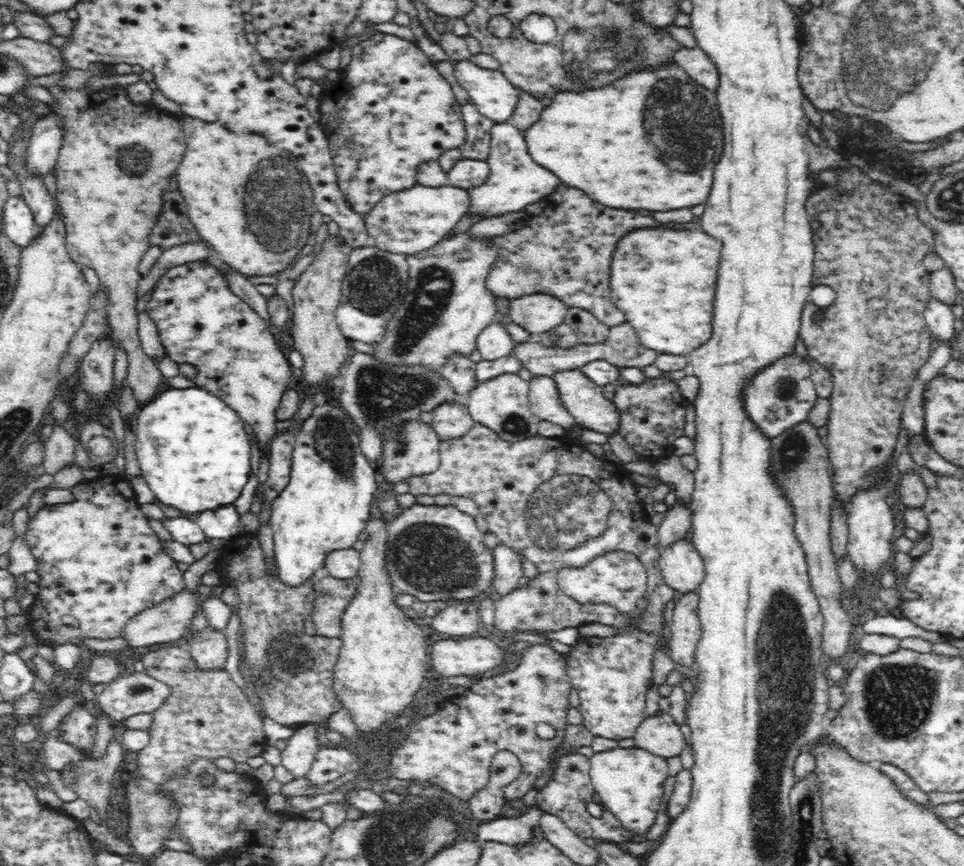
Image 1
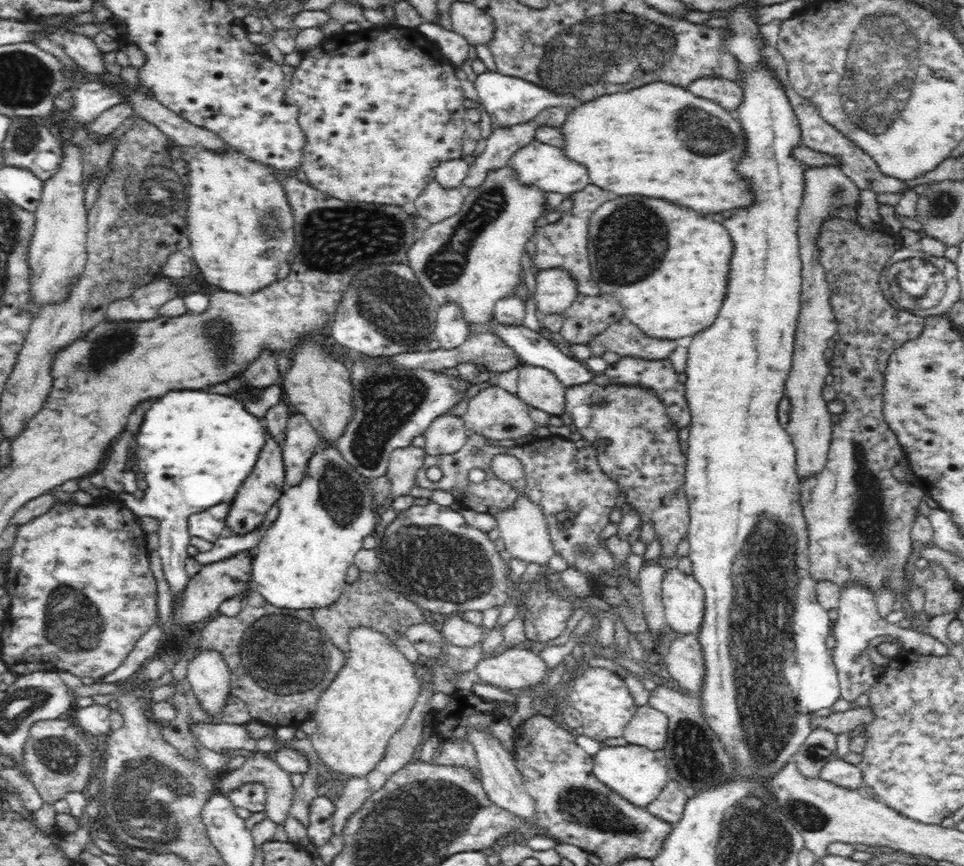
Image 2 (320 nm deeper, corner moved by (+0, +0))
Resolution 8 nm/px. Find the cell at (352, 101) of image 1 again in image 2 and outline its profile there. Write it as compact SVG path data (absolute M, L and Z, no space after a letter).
M387 25L375 29L358 30L358 32L351 32L350 35L324 39L322 43L308 48L304 54L299 55L302 62L295 66L291 74L290 86L285 92L285 102L299 107L298 125L302 126L302 133L305 134L305 154L301 170L305 172L306 180L315 189L343 201L402 206L406 202L416 200L426 185L435 180L435 170L440 163L461 158L467 109L462 105L465 97L460 80L454 73L454 66L440 53L438 45L418 32L416 27Z

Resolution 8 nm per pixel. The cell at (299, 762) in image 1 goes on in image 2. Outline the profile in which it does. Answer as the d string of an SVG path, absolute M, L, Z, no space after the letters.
M255 753L253 757L246 758L240 768L217 774L214 778L216 792L223 793L224 795L234 789L239 789L239 786L242 786L244 783L262 783L266 787L266 816L277 825L283 824L288 817L293 800L294 787L290 781L290 772L280 768L280 765L270 756L264 753Z

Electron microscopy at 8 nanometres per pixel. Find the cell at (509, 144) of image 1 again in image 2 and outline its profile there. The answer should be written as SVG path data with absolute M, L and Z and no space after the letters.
M534 140L520 148L514 156L510 156L510 167L514 167L514 173L520 183L524 185L536 185L545 193L557 192L560 194L570 195L572 192L578 192L582 188L590 186L590 175L586 172L586 167L566 158L562 154L562 148L544 144L539 140Z

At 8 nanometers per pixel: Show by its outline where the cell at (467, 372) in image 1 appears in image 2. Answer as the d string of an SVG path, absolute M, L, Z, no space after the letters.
M444 303L436 309L437 319L432 337L438 340L442 349L450 350L466 342L472 330L468 328L462 311L454 303Z

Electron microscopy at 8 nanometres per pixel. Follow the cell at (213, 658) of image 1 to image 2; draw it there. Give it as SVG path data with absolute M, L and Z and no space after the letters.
M200 650L187 666L187 679L206 712L222 712L230 692L231 670L222 653Z

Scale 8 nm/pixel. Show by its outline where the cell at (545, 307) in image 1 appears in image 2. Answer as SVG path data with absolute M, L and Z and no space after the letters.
M562 268L539 271L535 281L533 298L538 316L562 315L579 296L574 279Z

